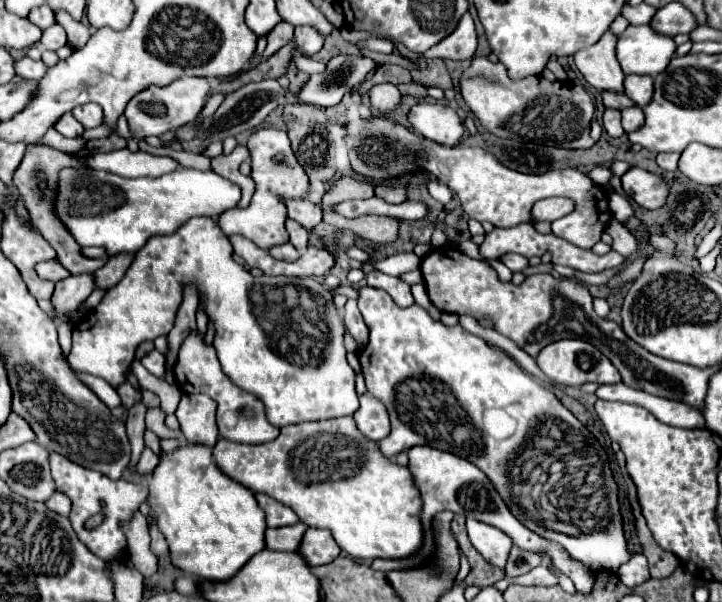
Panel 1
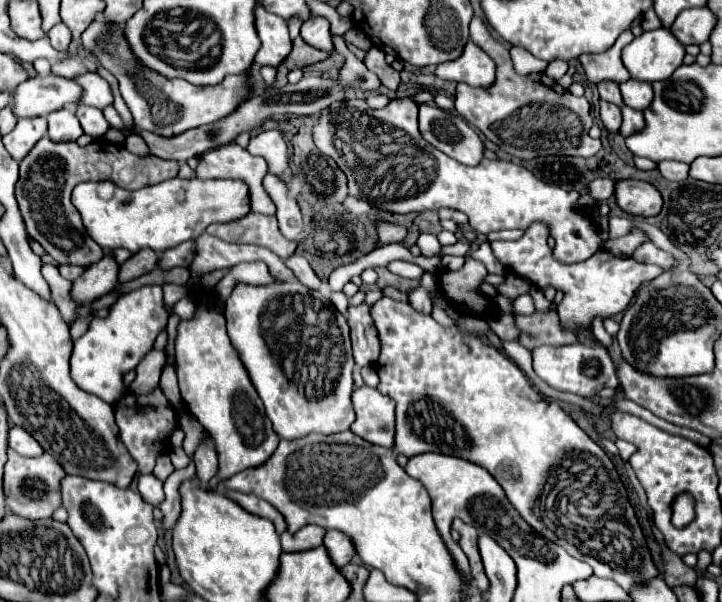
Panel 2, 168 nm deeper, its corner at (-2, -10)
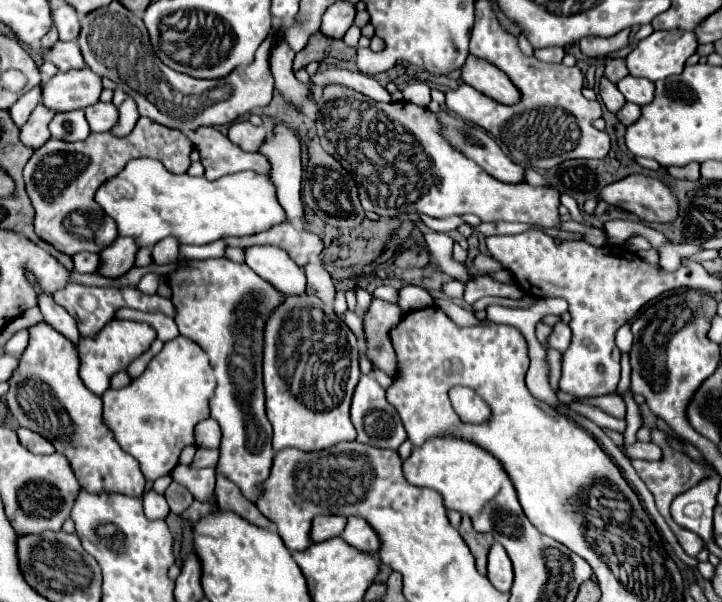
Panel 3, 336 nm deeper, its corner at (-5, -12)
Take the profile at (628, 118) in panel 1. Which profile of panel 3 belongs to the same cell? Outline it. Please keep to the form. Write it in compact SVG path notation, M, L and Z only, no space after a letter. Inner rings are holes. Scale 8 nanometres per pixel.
M626 102L626 104L624 104L624 108L622 108L616 116L618 116L618 120L620 120L624 126L630 126L630 124L634 124L634 122L640 118L640 114L642 114L640 106Z

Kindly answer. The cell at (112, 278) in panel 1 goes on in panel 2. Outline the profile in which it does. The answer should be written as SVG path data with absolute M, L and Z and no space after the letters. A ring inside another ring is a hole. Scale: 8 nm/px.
M145 248L145 250L139 250L137 254L133 254L125 264L121 264L121 270L119 270L119 282L129 282L133 278L139 278L147 272L151 272L159 262L159 256Z

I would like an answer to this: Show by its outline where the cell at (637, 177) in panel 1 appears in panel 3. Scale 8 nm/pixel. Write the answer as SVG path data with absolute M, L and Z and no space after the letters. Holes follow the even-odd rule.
M644 174L608 184L600 196L606 204L622 208L644 222L672 222L676 218L676 198L670 188Z

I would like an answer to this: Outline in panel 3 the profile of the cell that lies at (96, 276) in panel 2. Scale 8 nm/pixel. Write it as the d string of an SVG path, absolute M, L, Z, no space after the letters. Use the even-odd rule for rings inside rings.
M116 238L104 252L100 252L100 266L98 274L106 278L120 278L134 266L136 244L128 238Z

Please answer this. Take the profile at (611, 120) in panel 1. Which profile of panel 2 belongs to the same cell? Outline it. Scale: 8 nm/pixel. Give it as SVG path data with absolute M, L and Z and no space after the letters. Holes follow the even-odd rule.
M601 100L599 104L601 104L601 120L603 120L605 128L609 132L617 132L621 126L621 110L615 104L605 102L605 100Z

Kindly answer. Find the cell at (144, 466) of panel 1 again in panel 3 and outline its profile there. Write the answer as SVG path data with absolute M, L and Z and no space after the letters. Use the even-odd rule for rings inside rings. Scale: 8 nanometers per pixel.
M150 490L150 492L146 492L146 494L142 496L142 500L144 500L144 514L148 516L148 520L166 518L166 514L170 512L164 494L158 494L158 492Z

